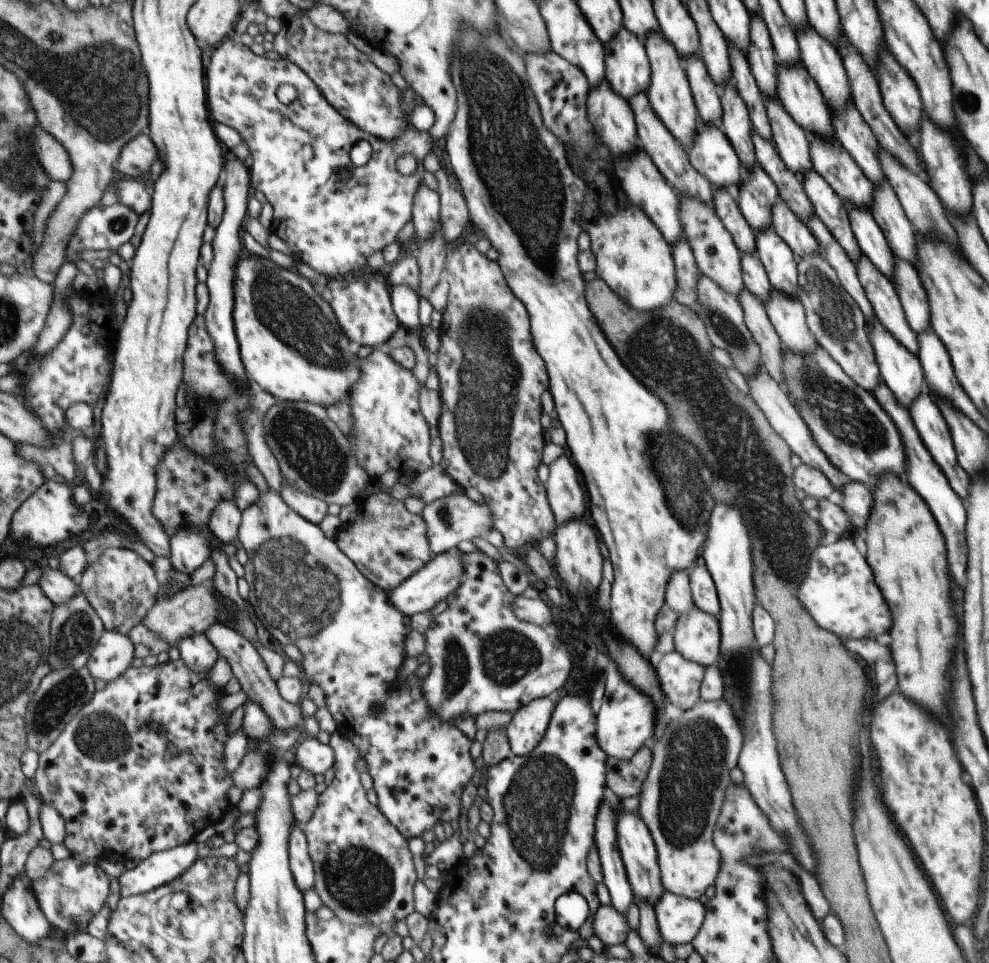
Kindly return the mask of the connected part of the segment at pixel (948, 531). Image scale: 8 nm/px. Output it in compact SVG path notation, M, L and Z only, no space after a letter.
M882 382L875 386L873 390L874 400L878 402L887 416L898 428L898 432L902 436L902 444L905 446L907 470L905 474L905 482L911 485L911 488L919 490L919 496L923 496L923 500L927 500L927 504L931 504L931 512L935 512L935 520L939 520L939 528L943 528L943 536L947 536L947 560L951 560L951 576L955 578L955 582L963 588L967 584L965 578L965 538L963 538L963 526L965 526L965 510L961 506L961 500L957 498L957 494L951 490L951 486L947 484L943 472L939 469L938 464L923 448L923 443L917 429L914 427L913 418L910 416L908 408L903 408L895 396L891 394L891 390Z

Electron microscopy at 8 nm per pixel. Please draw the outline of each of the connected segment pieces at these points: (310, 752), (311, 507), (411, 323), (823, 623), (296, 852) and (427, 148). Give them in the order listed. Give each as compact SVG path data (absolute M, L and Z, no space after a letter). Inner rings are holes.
M302 737L293 750L295 752L296 765L313 775L323 775L335 767L335 750L330 744L321 744L317 738Z
M281 472L283 476L283 488L281 488L281 495L283 500L290 505L300 516L303 516L306 520L313 522L314 524L321 525L321 522L328 516L327 514L327 502L313 496L313 494L307 494L299 488L295 488L293 484L287 482L285 474Z
M399 284L391 288L391 306L394 308L395 318L405 329L420 331L418 320L418 295L409 286Z
M838 538L833 544L817 546L815 554L810 553L809 562L811 568L805 570L807 576L803 576L795 592L799 604L819 628L831 628L831 632L843 638L873 638L891 628L887 604L873 582L873 574L865 558L857 552L851 540Z
M295 823L291 830L290 866L299 890L302 893L311 890L316 882L315 864L309 852L305 829L301 828L298 823Z
M235 38L215 49L211 60L213 62L209 62L207 74L211 92L208 105L211 106L212 118L235 129L242 142L251 148L251 188L273 207L271 232L282 239L302 263L328 280L356 273L365 266L369 254L393 242L401 226L409 222L411 200L414 200L423 176L422 160L431 151L433 144L429 132L415 130L408 123L407 128L391 142L383 142L361 132L327 101L319 86L295 62L282 57L273 60L257 56L249 46L235 42ZM283 84L292 85L297 91L297 97L289 104L283 104L277 98L277 90ZM361 140L371 146L371 156L363 166L354 166L351 162L351 148ZM403 154L411 154L416 161L415 172L409 176L399 174L395 168L395 161ZM344 168L350 174L341 180L339 172Z

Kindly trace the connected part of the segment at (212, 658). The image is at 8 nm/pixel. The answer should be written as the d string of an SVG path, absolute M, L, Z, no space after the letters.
M201 632L181 640L179 644L180 659L193 670L193 672L211 671L219 661L219 652Z

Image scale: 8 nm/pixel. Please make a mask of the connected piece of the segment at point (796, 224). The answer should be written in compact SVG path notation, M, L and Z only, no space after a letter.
M781 199L771 206L771 217L771 228L789 246L796 260L818 253L818 242L813 234Z

